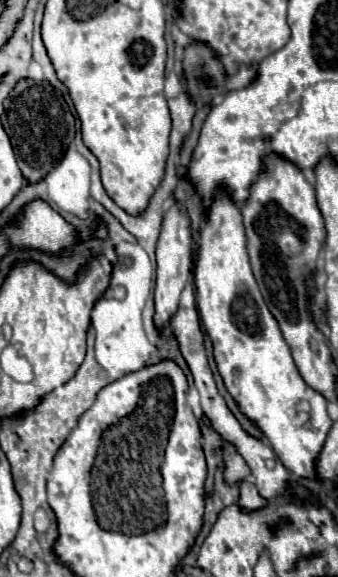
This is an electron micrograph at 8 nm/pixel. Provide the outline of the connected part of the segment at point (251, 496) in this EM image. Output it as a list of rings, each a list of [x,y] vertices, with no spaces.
[[[240,481],[240,503],[238,503],[244,511],[254,511],[266,505],[266,501],[258,495],[254,483],[250,481]]]

